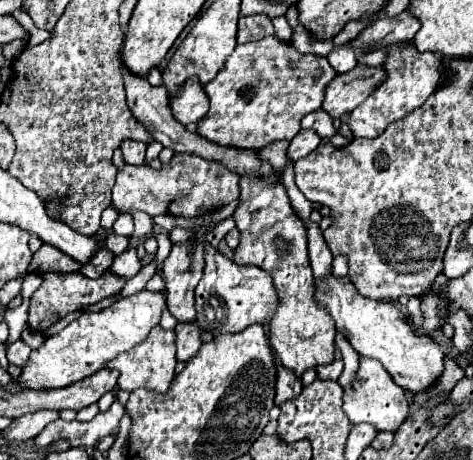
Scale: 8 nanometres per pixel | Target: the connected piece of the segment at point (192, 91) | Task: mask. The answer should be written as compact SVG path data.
M190 79L186 81L180 95L176 97L170 95L170 107L174 119L182 125L188 125L188 123L198 123L202 117L206 117L210 101L198 79Z

